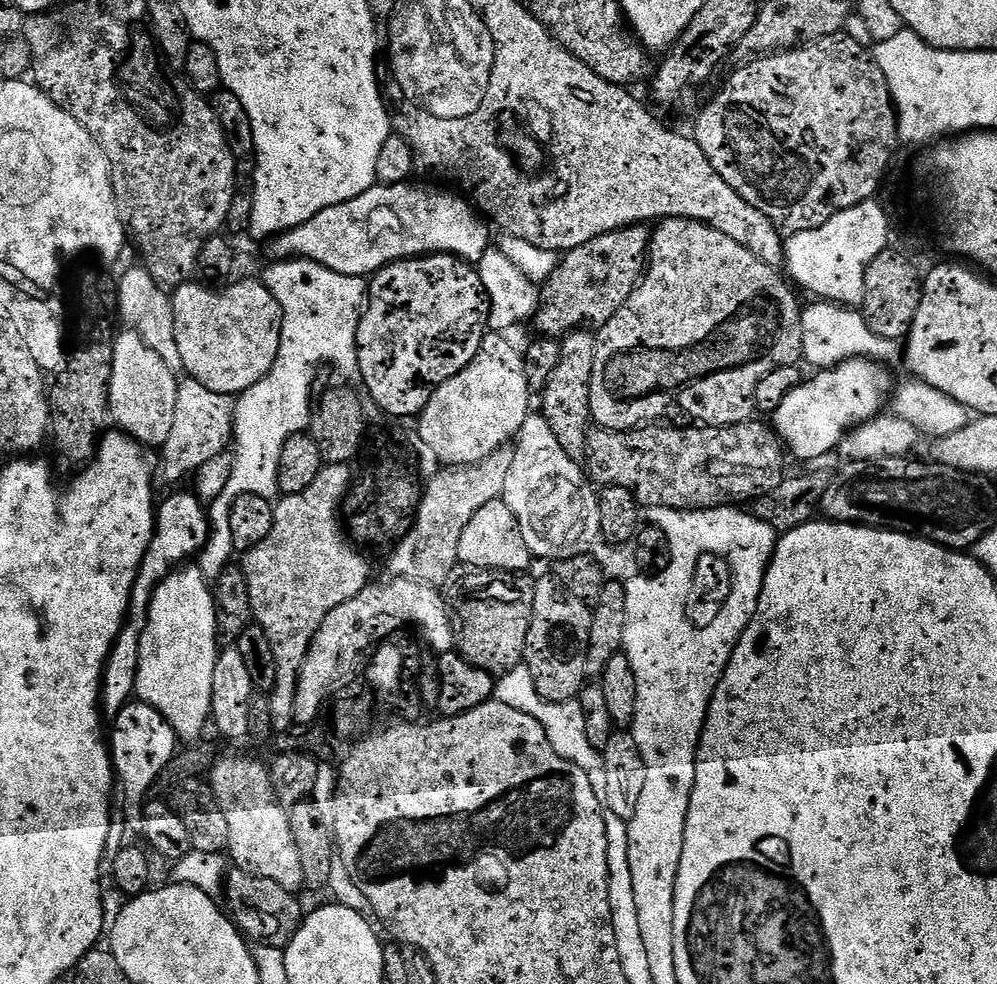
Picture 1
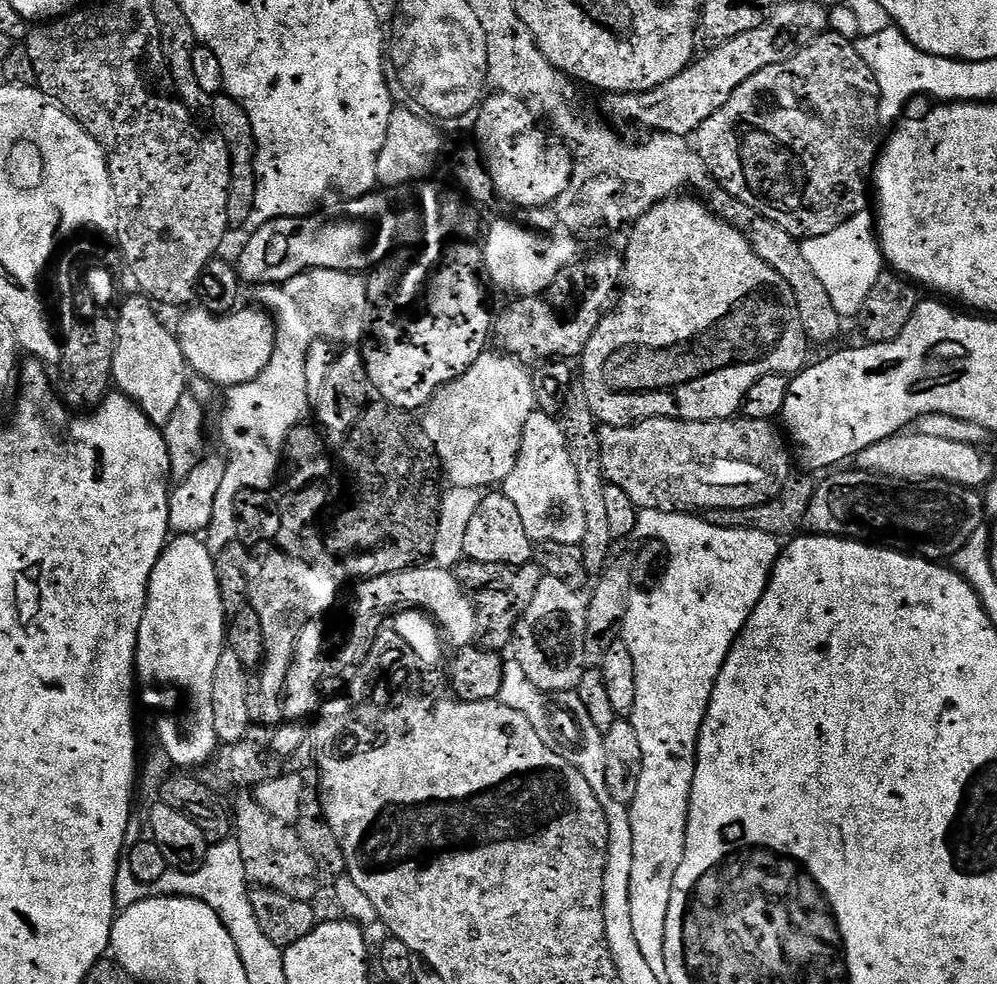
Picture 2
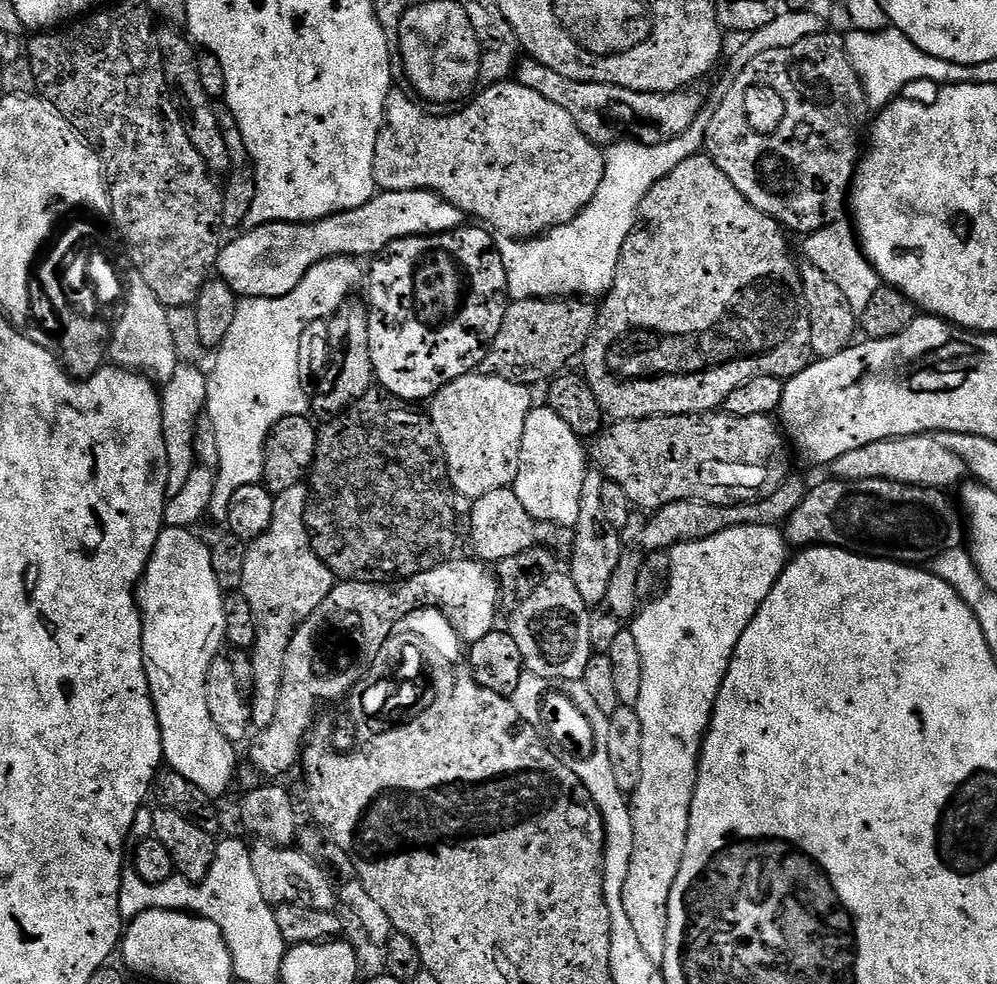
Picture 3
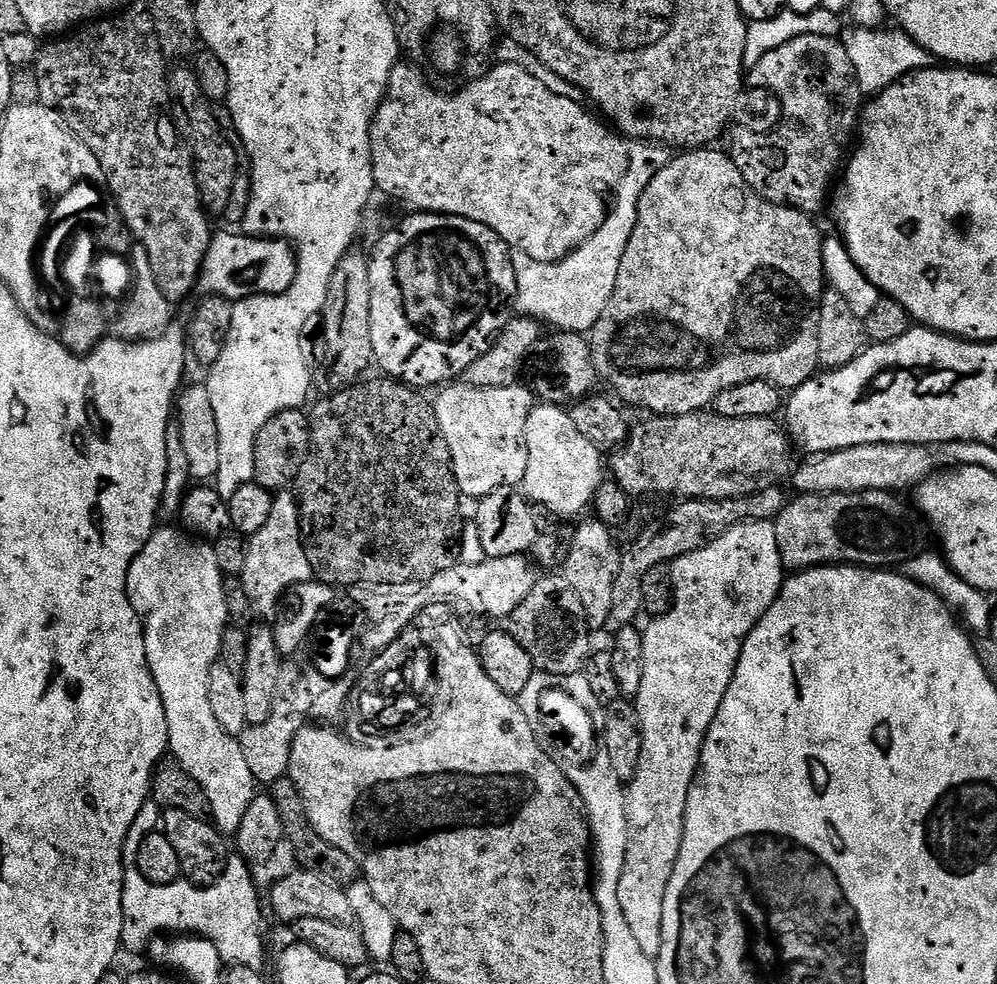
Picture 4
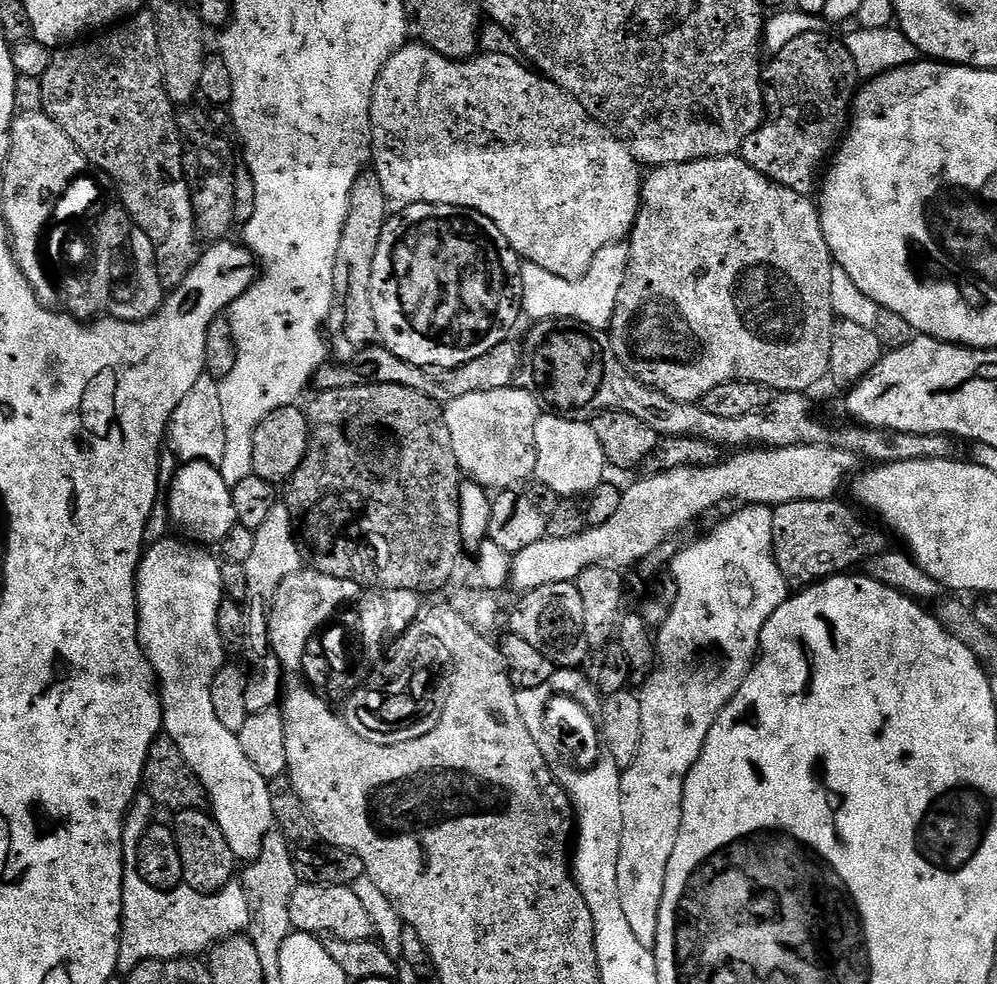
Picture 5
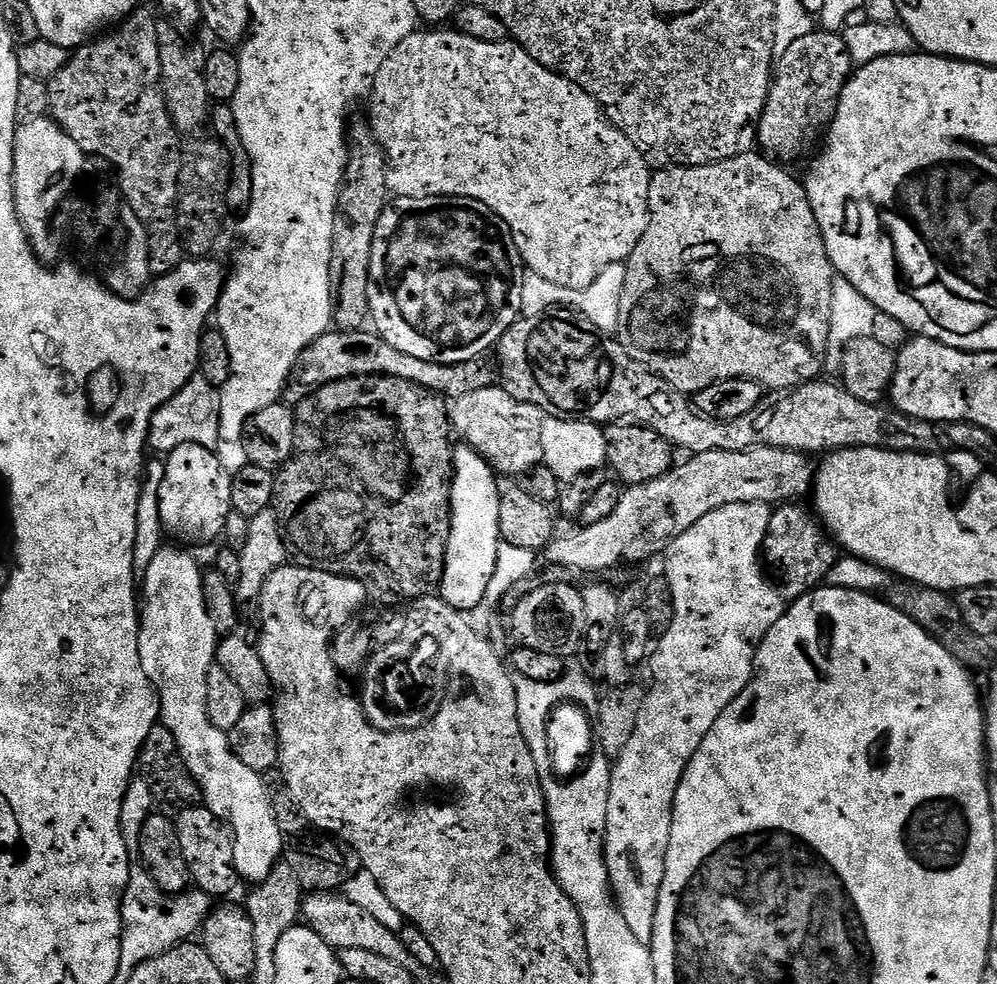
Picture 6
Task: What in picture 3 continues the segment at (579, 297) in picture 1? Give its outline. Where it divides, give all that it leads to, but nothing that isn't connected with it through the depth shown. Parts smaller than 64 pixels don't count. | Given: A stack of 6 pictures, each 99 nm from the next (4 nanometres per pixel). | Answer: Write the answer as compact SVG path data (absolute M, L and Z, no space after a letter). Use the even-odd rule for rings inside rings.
M584 298L512 300L502 318L502 330L498 330L479 371L525 386L543 385L583 353L596 325L597 311L597 305Z

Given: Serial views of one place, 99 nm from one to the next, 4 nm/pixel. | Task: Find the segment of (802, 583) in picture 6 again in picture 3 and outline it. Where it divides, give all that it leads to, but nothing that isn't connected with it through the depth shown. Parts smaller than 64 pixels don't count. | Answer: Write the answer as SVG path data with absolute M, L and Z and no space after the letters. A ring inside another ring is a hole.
M827 478L820 485L809 487L806 498L788 523L783 525L785 540L793 549L841 548L859 556L869 556L875 560L897 560L899 564L913 566L927 565L938 554L951 548L961 547L966 540L966 520L947 491L942 488L923 488L889 480L837 480Z

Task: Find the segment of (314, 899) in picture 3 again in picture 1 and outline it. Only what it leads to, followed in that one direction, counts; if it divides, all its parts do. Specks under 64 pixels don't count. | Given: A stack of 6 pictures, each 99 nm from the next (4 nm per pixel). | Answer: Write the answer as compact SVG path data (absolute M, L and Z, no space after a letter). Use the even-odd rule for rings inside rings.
M221 755L210 773L210 783L214 790L214 798L218 798L218 806L222 806L222 814L226 814L226 826L230 826L227 855L230 860L232 856L231 863L246 874L254 874L262 878L270 878L270 882L278 882L282 890L299 893L304 888L302 861L298 859L298 846L294 846L294 834L290 834L288 809L280 804L276 797L269 765L259 764L248 756Z

